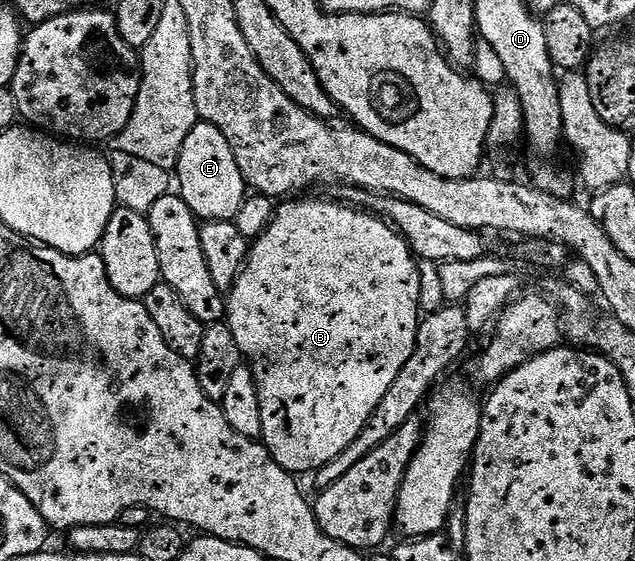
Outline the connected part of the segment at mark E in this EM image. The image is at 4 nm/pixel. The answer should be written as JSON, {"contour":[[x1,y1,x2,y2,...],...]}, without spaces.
{"contour":[[198,120,197,125,191,127,191,135,183,139,183,147,179,151,175,170,175,185,183,203,191,207,191,211,201,223,236,222,239,207,243,207,247,196,243,171,239,171,239,163,235,163,235,151,231,151,231,143,227,143,227,135,223,135,219,127,202,120]]}

